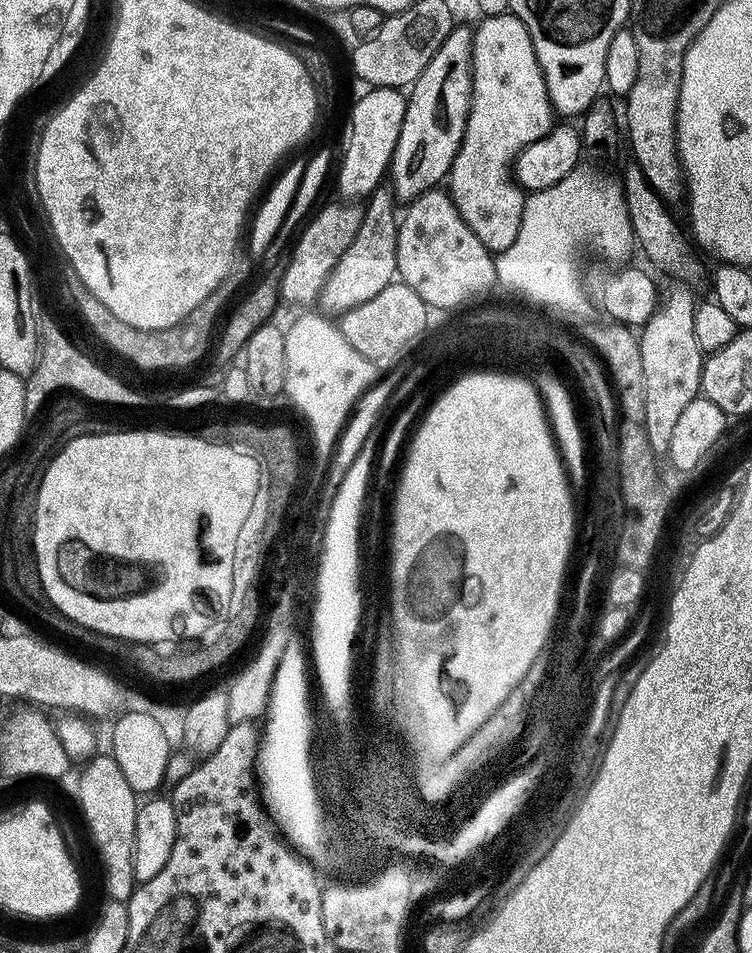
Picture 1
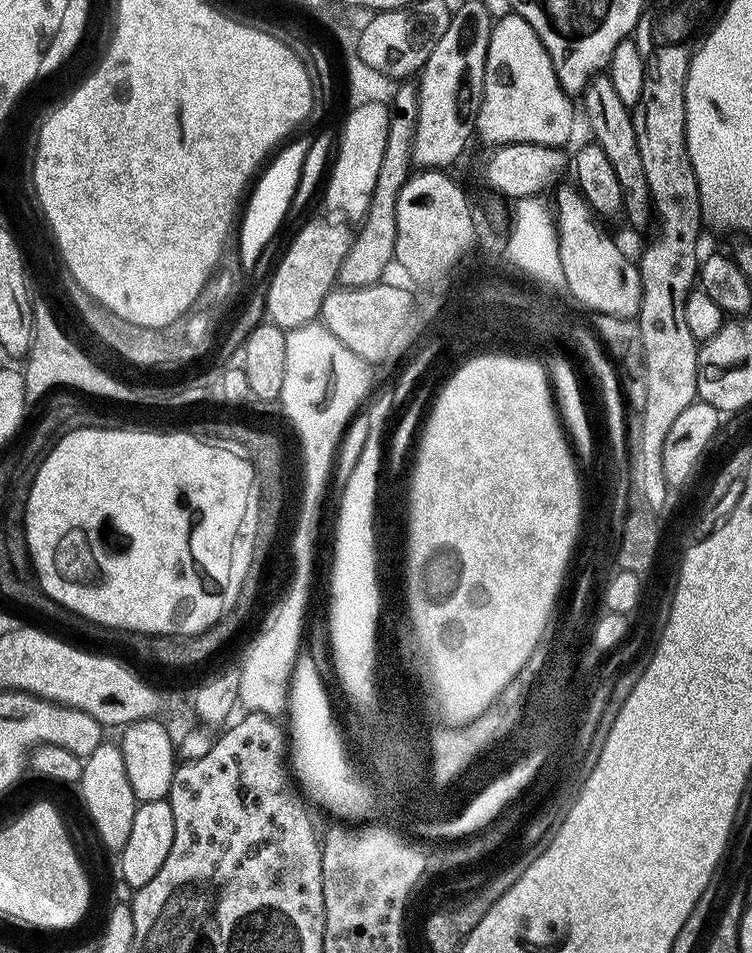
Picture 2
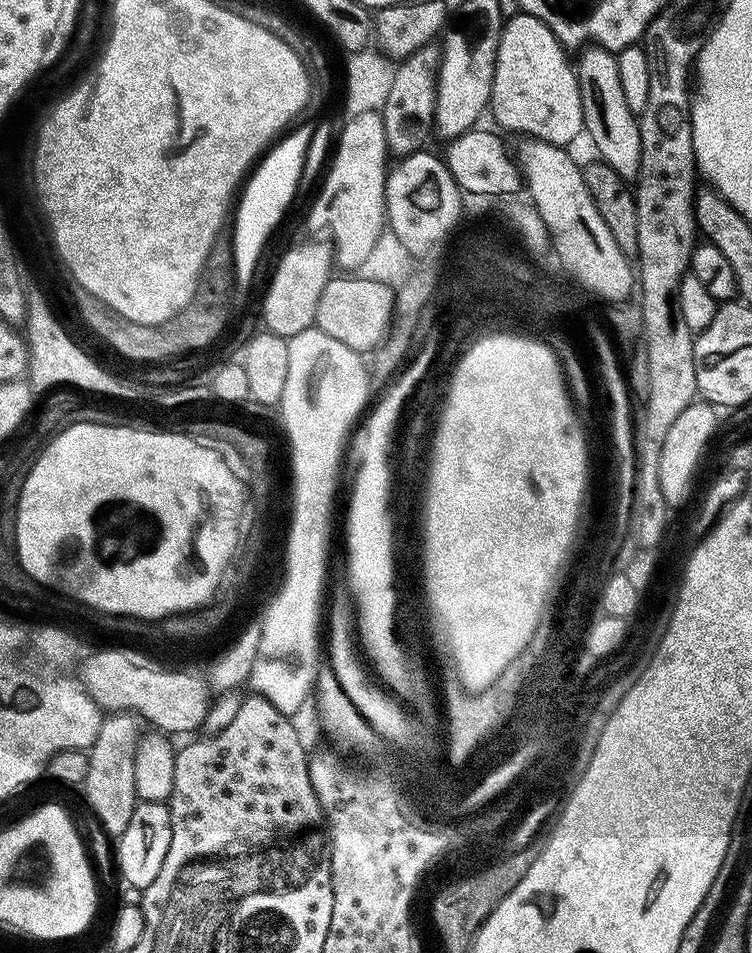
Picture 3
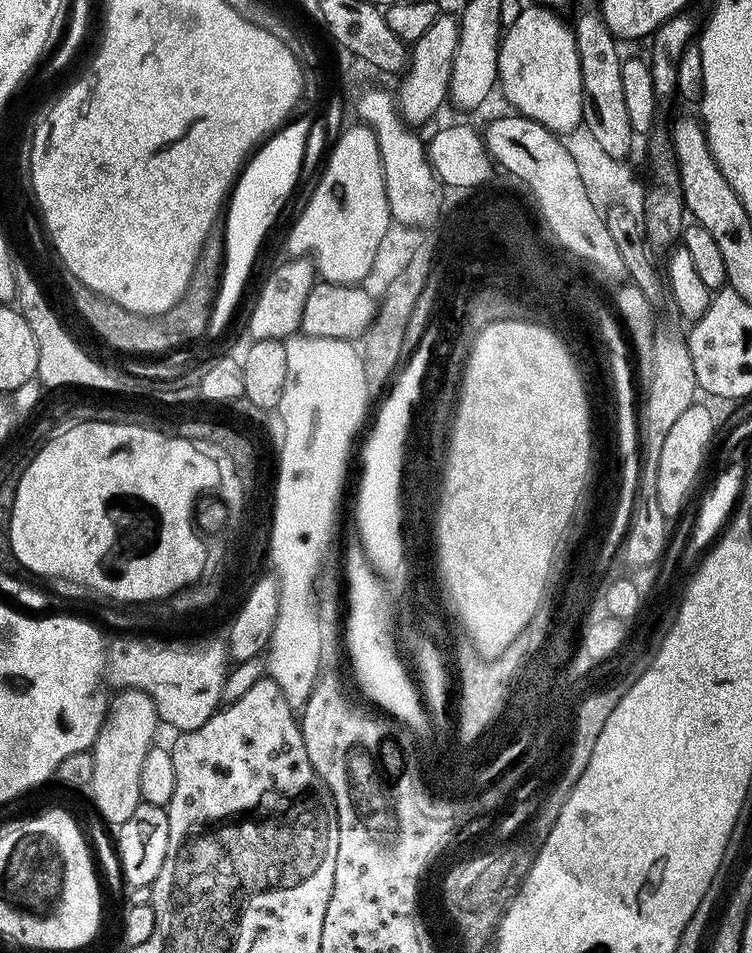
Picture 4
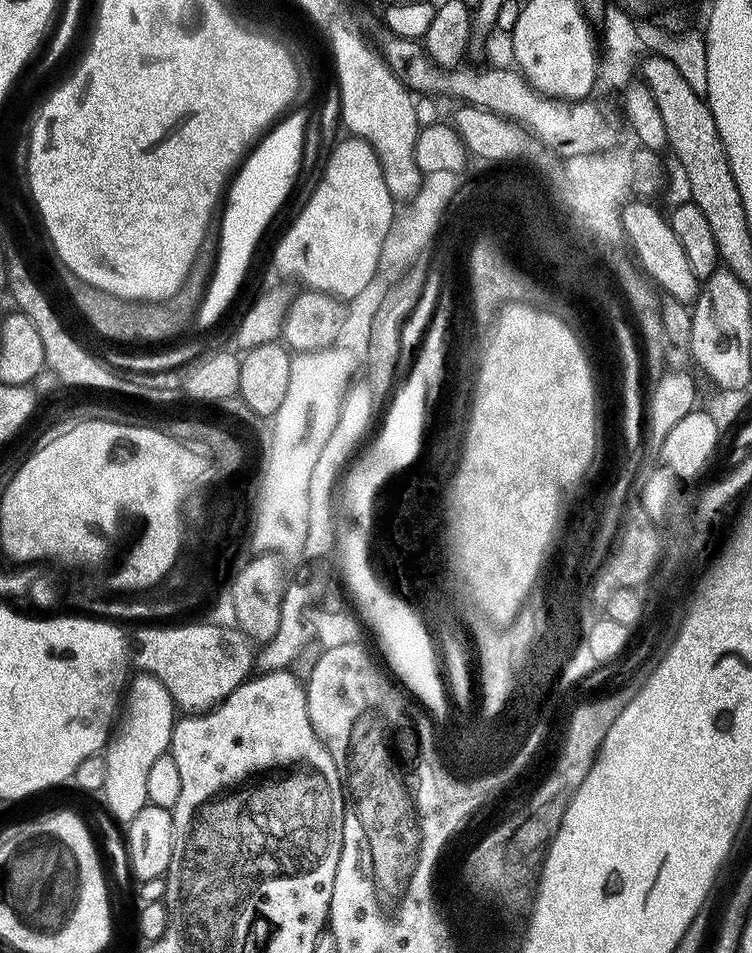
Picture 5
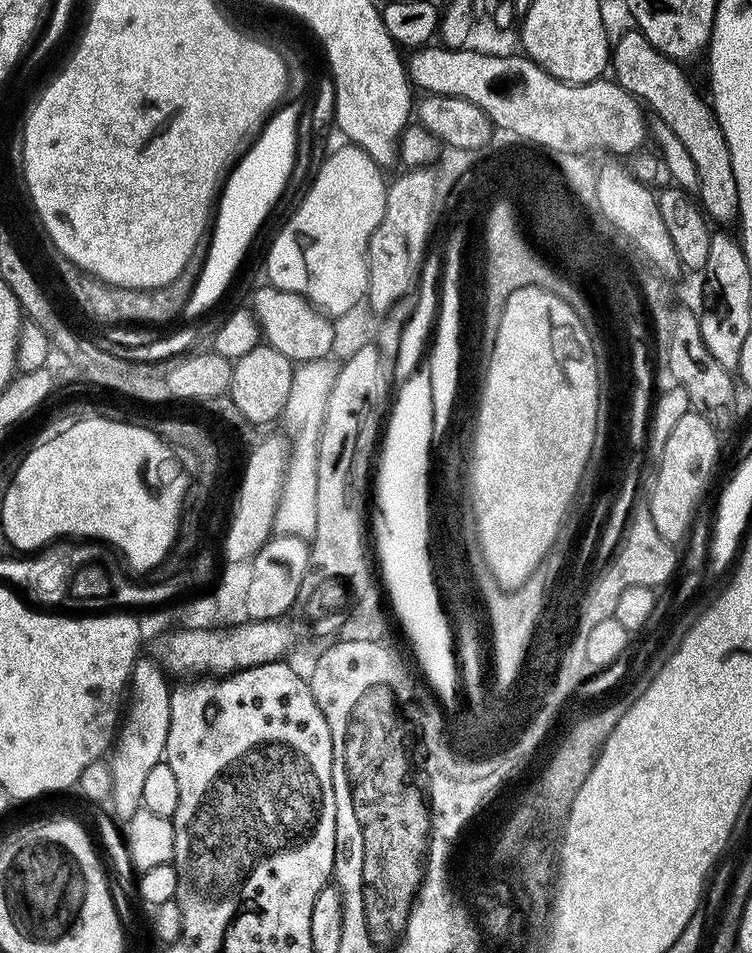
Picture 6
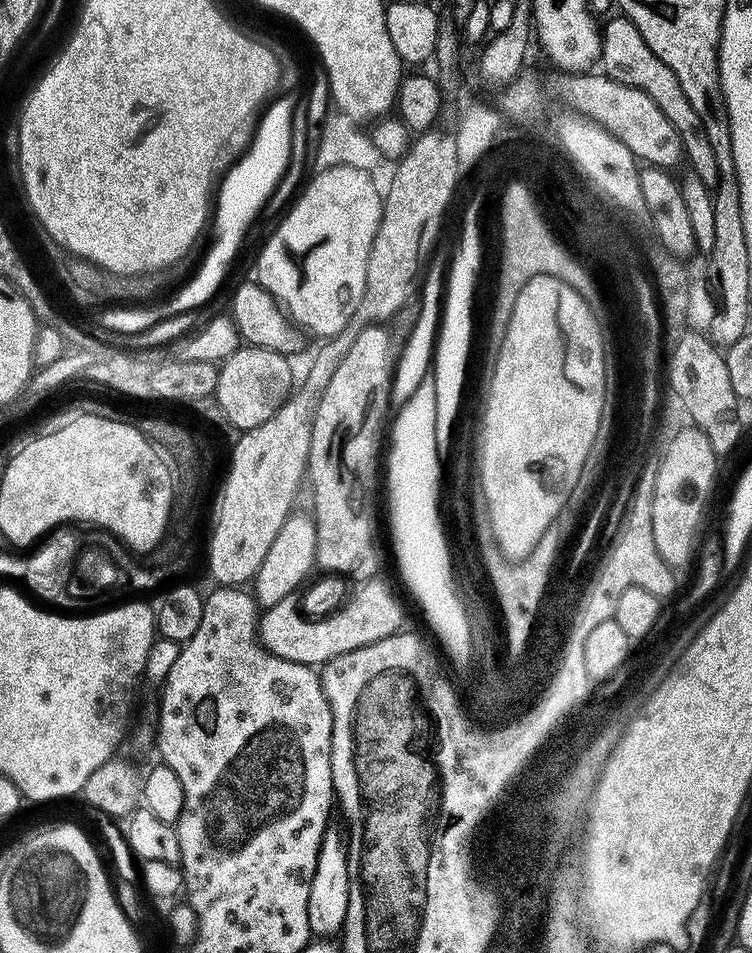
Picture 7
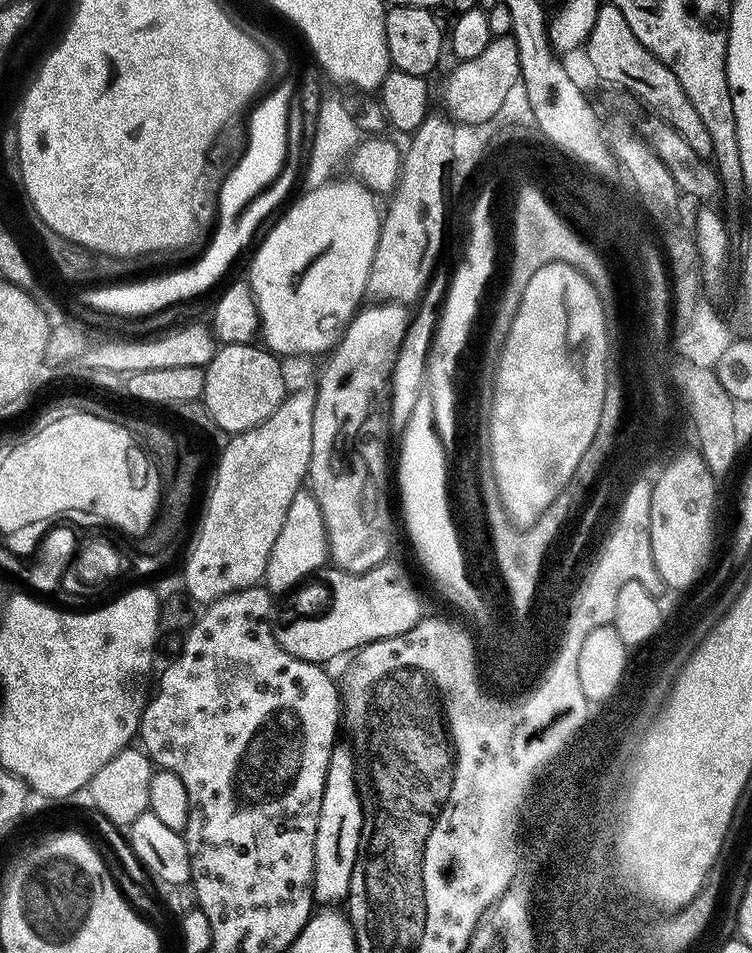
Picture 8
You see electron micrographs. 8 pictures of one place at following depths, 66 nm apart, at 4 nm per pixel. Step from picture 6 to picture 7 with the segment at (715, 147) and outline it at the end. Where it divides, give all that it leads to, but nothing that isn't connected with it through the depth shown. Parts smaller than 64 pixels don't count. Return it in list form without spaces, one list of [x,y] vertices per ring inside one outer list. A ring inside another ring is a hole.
[[[616,14],[613,20],[608,20],[605,24],[603,21],[598,64],[599,67],[604,67],[601,68],[603,75],[626,86],[634,86],[654,98],[654,106],[658,106],[658,110],[666,114],[674,130],[678,130],[680,141],[684,143],[687,163],[692,163],[691,171],[707,186],[715,185],[720,179],[720,171],[714,160],[714,150],[710,148],[710,138],[706,138],[706,130],[698,114],[694,114],[694,106],[690,106],[686,94],[682,94],[682,86],[678,86],[674,70],[670,70],[670,66],[666,66],[666,62],[662,62],[662,58],[658,58],[658,54],[654,54],[650,46],[646,46],[642,34],[638,34],[638,26],[634,26],[634,22],[627,20],[623,14]]]

